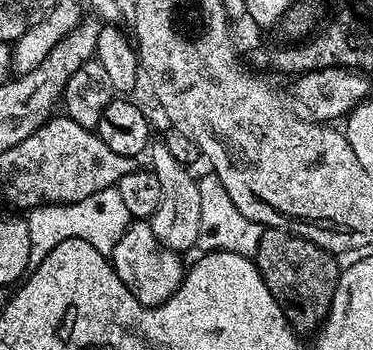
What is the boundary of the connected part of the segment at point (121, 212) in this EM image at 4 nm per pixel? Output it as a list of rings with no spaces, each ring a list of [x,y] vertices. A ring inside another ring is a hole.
[[[109,187],[80,201],[48,203],[44,207],[33,208],[25,220],[28,225],[28,241],[32,241],[30,262],[37,265],[44,261],[44,257],[48,257],[48,253],[52,253],[52,249],[56,249],[56,245],[60,245],[60,241],[69,239],[88,241],[88,245],[96,245],[96,249],[104,253],[113,251],[116,241],[120,241],[122,234],[129,229],[132,216],[124,206],[117,187]]]

